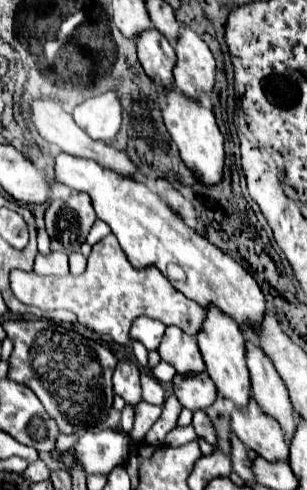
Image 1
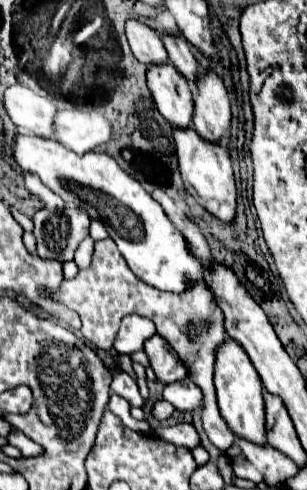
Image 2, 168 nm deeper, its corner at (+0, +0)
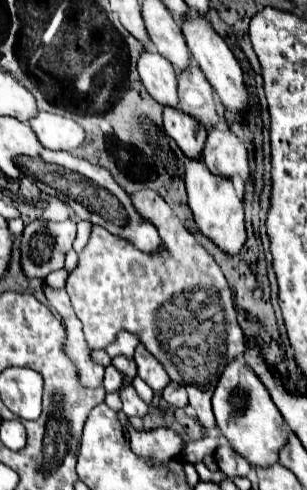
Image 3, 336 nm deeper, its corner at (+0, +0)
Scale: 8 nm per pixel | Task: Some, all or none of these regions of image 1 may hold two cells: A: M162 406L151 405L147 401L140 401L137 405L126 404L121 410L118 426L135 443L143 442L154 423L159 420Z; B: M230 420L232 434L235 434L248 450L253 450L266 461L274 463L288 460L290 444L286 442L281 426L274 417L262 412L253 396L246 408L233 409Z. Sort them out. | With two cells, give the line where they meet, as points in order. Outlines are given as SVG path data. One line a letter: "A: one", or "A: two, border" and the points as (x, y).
A: two, border (134, 406), (133, 424), (128, 434)
B: one

